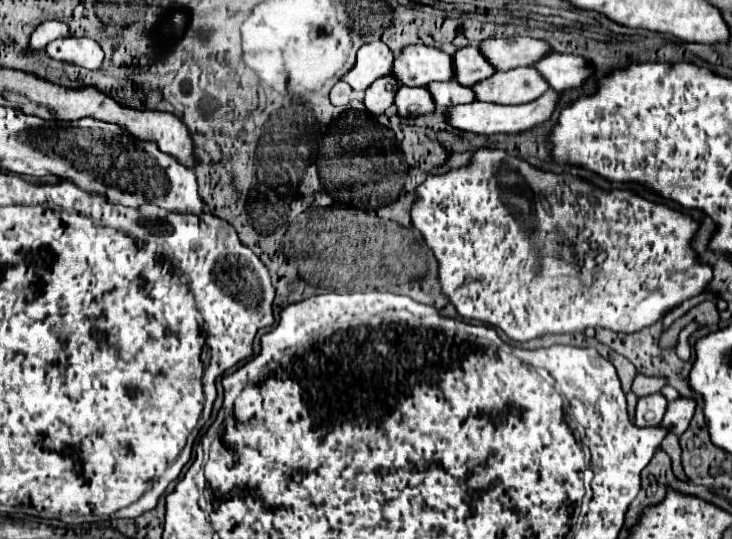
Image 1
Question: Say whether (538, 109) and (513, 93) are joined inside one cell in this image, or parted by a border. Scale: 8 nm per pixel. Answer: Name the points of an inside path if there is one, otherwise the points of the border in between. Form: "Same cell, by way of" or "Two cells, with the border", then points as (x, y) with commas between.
Two cells, with the border (477, 100), (499, 103), (500, 105), (519, 105), (538, 99), (549, 88)

